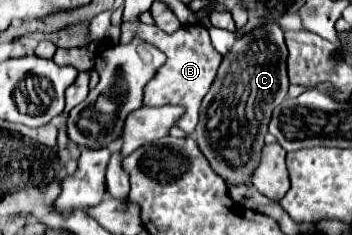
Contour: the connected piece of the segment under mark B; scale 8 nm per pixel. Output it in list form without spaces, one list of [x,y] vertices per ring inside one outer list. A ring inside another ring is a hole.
[[[197,23],[197,25],[183,25],[179,31],[175,33],[165,33],[155,25],[121,25],[121,41],[129,41],[131,37],[141,35],[143,41],[155,45],[157,49],[161,49],[167,55],[167,63],[163,65],[163,69],[159,69],[159,73],[153,77],[153,81],[149,81],[147,89],[145,89],[145,105],[149,107],[161,107],[161,105],[183,105],[187,109],[187,113],[183,115],[183,121],[179,121],[179,127],[187,133],[193,133],[199,121],[199,107],[203,97],[207,95],[217,69],[223,61],[223,55],[215,51],[215,47],[211,45],[209,39],[209,31]]]

